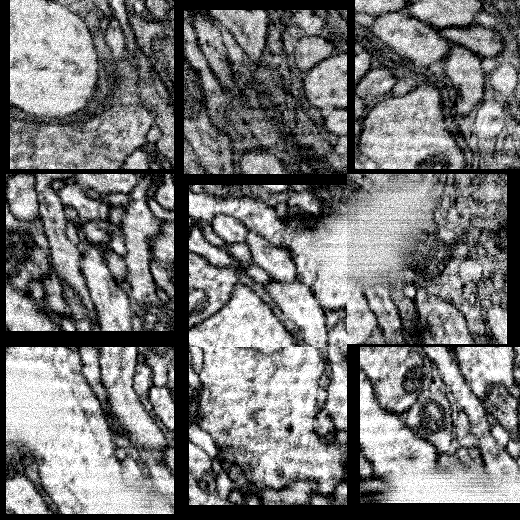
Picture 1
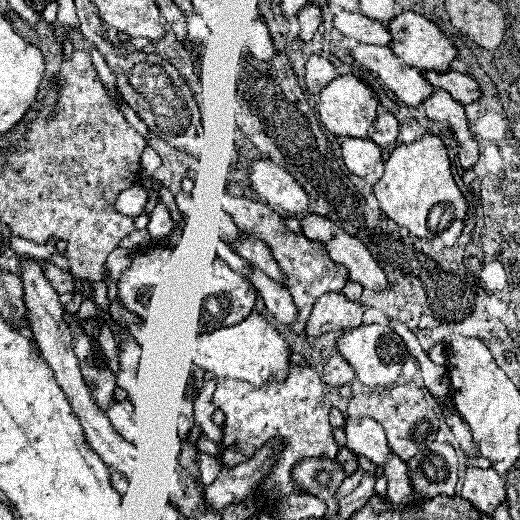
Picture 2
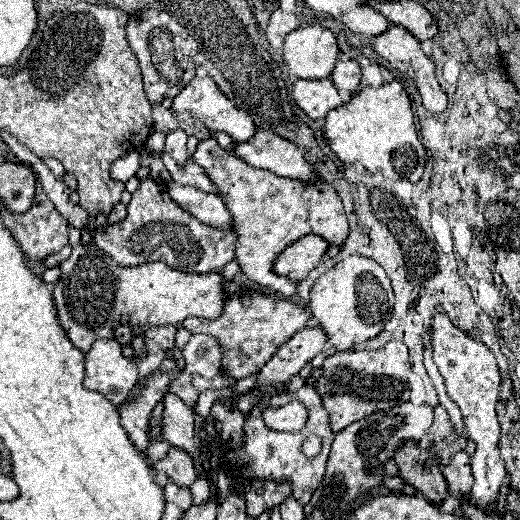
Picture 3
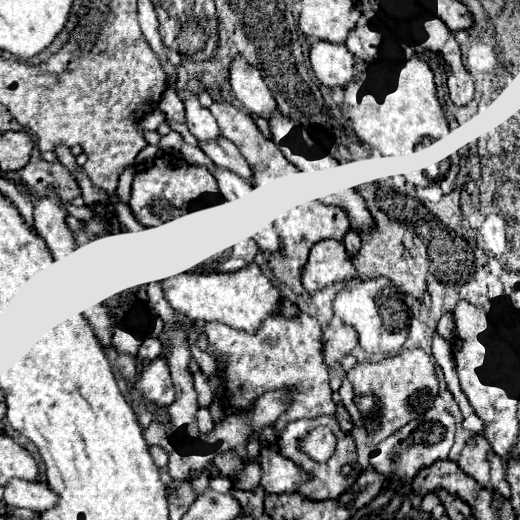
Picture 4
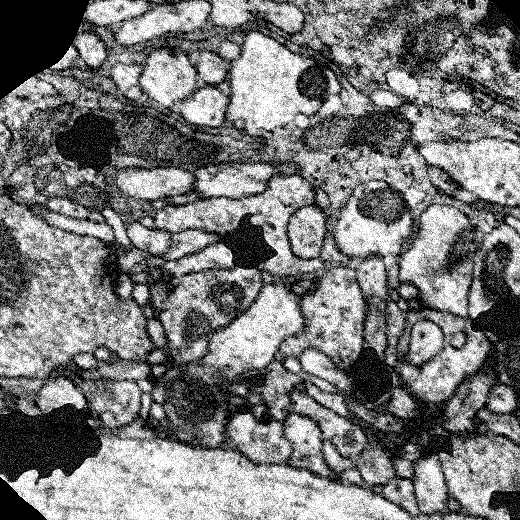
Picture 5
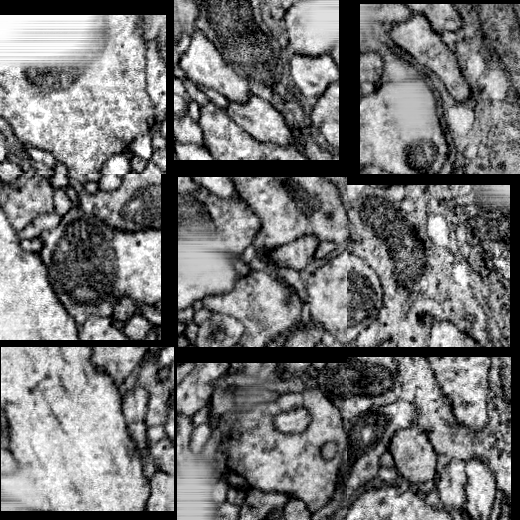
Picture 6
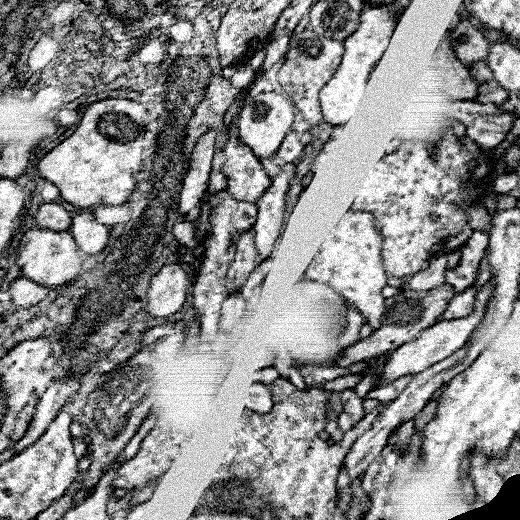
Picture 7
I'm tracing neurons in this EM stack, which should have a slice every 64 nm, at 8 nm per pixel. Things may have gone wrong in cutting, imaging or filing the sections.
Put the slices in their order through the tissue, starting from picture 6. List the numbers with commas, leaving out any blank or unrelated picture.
6, 3, 5, 4, 2, 7, 1

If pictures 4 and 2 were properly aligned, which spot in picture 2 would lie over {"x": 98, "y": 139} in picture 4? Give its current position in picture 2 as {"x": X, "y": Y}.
{"x": 71, "y": 224}

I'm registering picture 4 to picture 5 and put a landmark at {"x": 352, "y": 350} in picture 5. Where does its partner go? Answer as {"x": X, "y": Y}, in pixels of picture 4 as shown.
{"x": 260, "y": 383}

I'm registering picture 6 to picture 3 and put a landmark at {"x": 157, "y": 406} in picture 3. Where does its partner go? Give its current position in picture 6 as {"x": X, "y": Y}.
{"x": 158, "y": 381}

